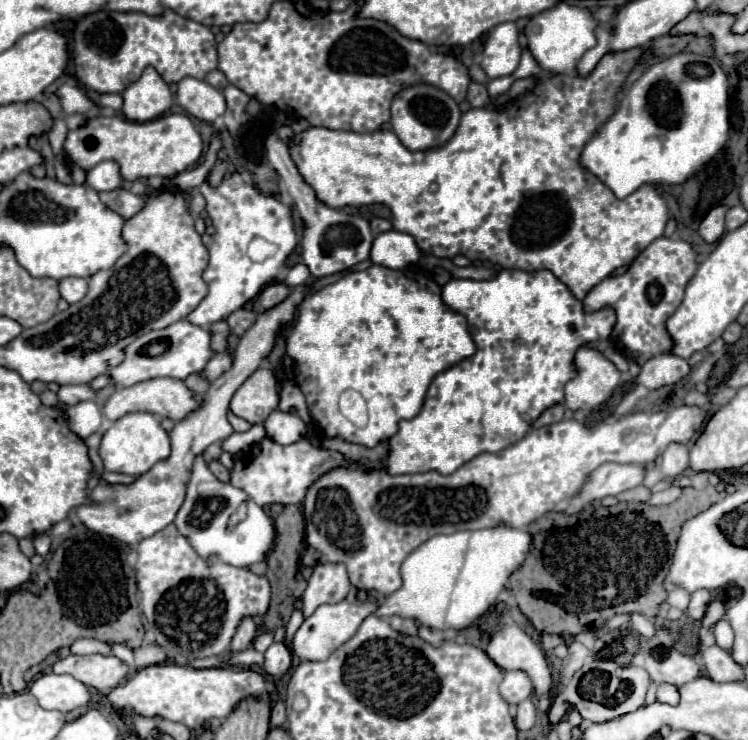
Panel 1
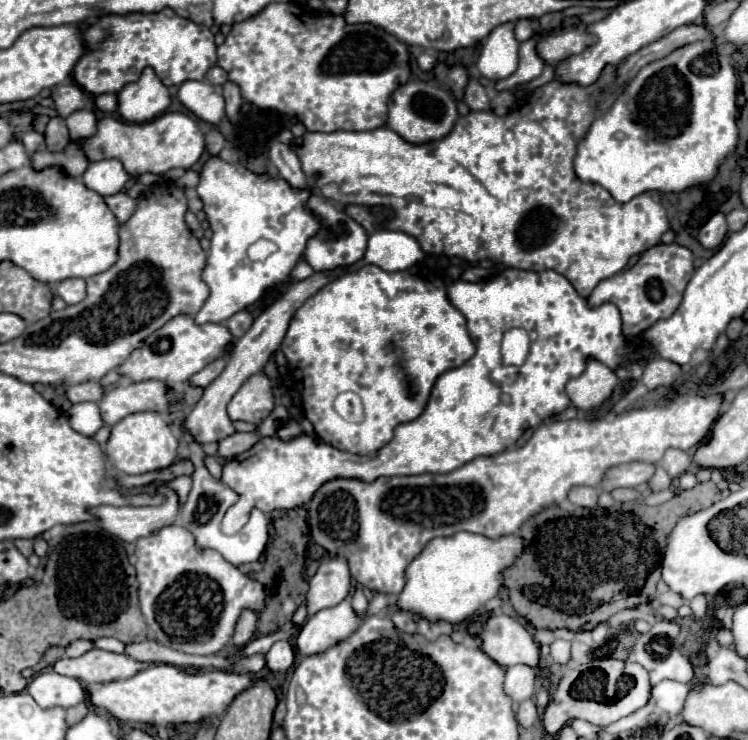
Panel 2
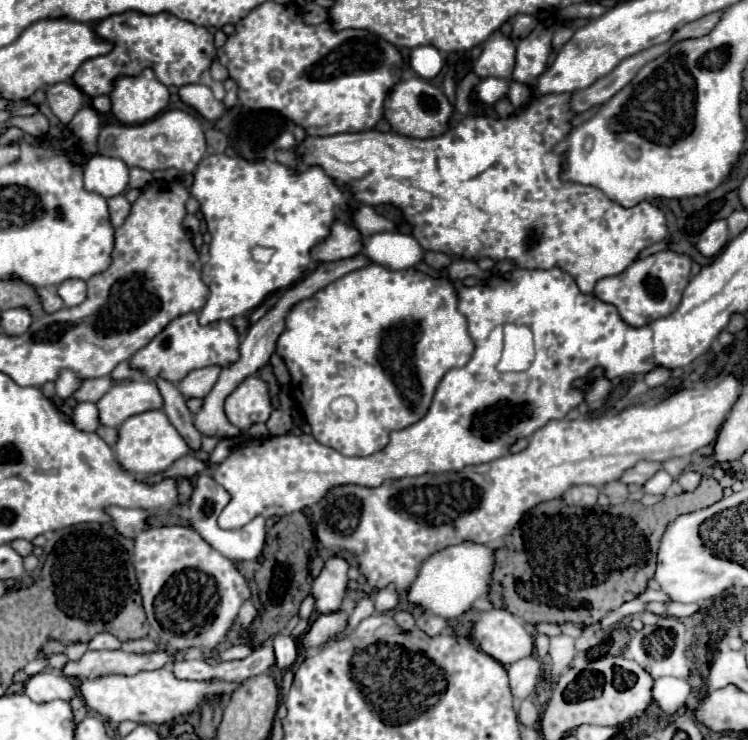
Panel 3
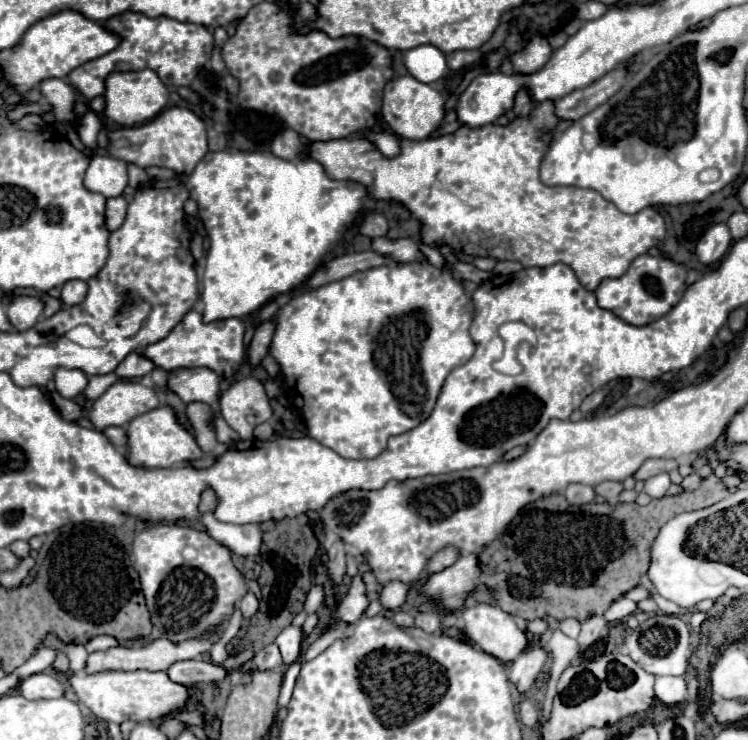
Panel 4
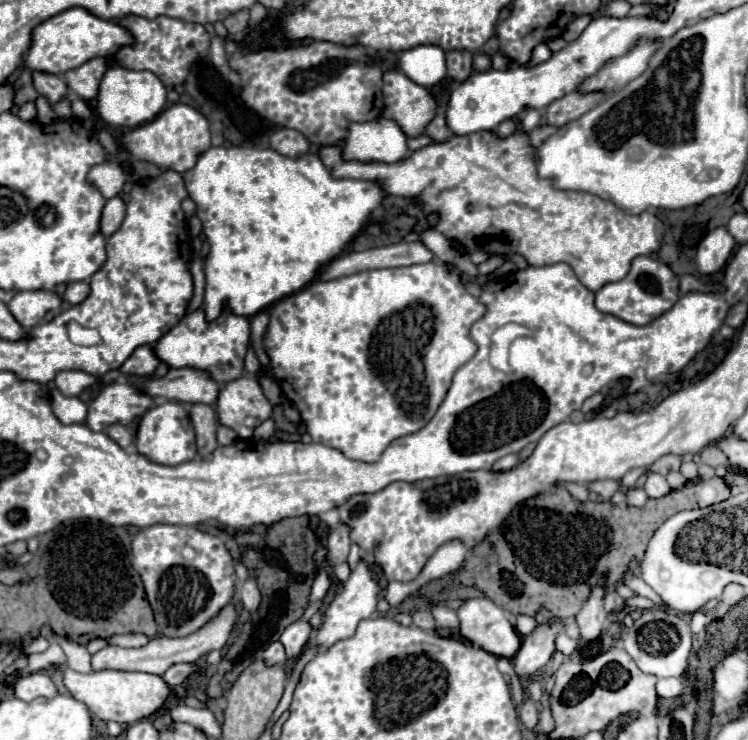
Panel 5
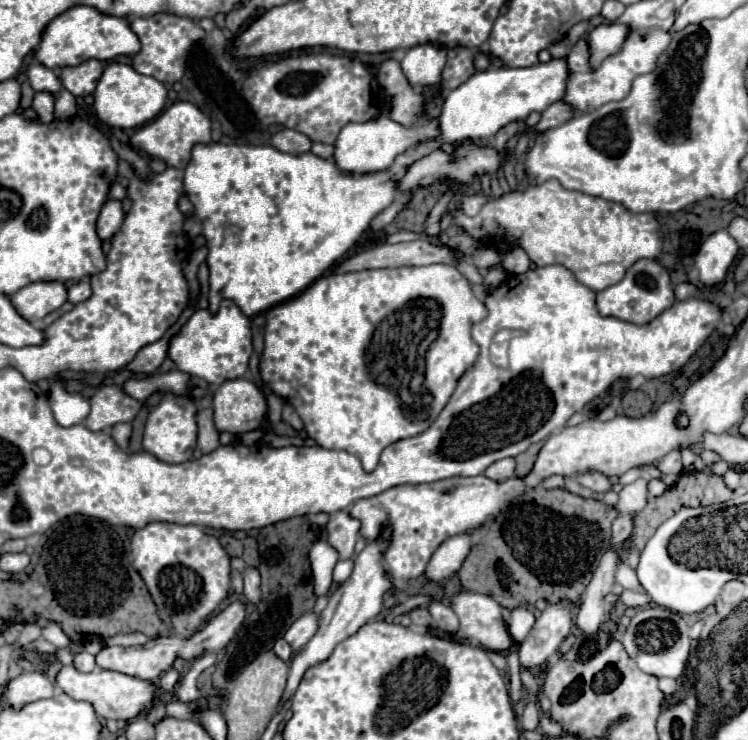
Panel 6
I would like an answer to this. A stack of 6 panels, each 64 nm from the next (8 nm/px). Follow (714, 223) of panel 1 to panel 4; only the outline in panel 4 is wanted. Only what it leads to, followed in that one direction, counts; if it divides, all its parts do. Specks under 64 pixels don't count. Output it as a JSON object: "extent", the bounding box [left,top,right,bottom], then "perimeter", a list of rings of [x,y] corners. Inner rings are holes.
{"extent":[696,222,732,264],"perimeter":[[[724,222],[722,224],[714,224],[698,240],[696,254],[698,254],[702,264],[712,264],[712,262],[720,260],[728,252],[730,244],[732,244],[732,236],[728,232],[728,226]]]}

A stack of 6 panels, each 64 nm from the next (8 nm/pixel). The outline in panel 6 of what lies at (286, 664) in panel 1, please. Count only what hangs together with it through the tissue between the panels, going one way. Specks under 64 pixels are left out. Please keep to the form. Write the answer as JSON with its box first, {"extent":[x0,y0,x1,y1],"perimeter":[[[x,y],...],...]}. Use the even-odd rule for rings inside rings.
{"extent":[284,614,318,652],"perimeter":[[[304,614],[300,620],[296,620],[284,634],[284,640],[290,644],[292,652],[300,652],[304,644],[316,634],[318,628],[318,616],[316,614]]]}

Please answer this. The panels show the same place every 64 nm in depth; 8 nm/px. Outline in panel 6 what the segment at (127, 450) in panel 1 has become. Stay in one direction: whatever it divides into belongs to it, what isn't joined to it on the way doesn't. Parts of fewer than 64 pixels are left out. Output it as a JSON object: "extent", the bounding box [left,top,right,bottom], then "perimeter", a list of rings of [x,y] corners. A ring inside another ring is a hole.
{"extent":[142,394,198,464],"perimeter":[[[164,394],[162,402],[156,408],[152,408],[148,414],[142,448],[168,464],[180,464],[190,460],[196,448],[196,430],[198,430],[196,412],[198,412],[198,406],[192,400],[178,398],[176,394]]]}

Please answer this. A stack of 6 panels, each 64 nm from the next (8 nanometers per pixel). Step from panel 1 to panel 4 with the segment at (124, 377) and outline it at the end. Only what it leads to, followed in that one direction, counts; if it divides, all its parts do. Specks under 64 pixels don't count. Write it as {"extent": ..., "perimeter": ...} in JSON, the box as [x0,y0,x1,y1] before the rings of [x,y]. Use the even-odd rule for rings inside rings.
{"extent":[142,310,244,378],"perimeter":[[[190,310],[174,328],[172,332],[150,344],[142,354],[152,360],[156,368],[166,372],[180,370],[180,368],[200,368],[206,366],[214,370],[218,376],[232,378],[244,360],[244,322],[238,318],[216,320],[212,324],[204,324],[202,316],[196,310]]]}

